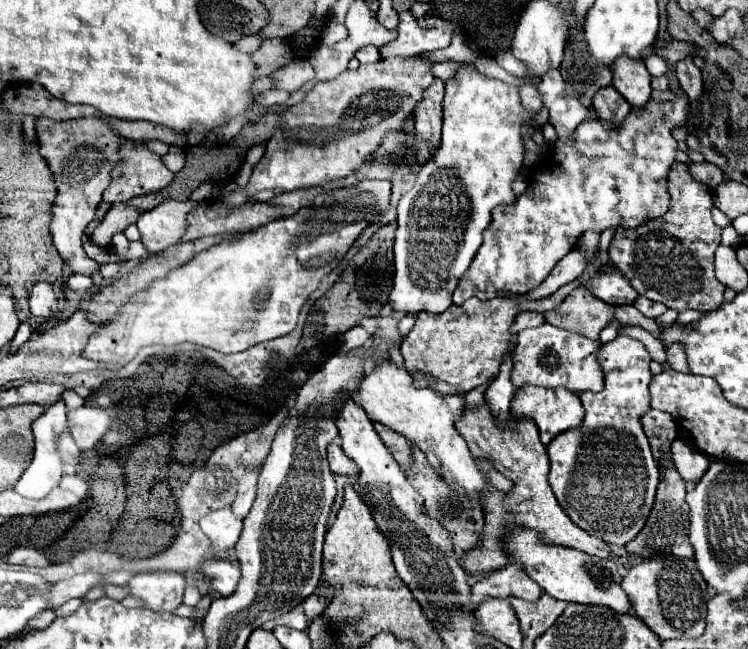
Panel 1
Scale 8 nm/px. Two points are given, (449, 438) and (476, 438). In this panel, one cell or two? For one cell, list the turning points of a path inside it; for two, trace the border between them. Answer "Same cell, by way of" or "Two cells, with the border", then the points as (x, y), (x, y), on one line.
Two cells, with the border (465, 405), (461, 416), (456, 421), (459, 434), (463, 436), (471, 454), (476, 459), (488, 461), (495, 470), (499, 471)

